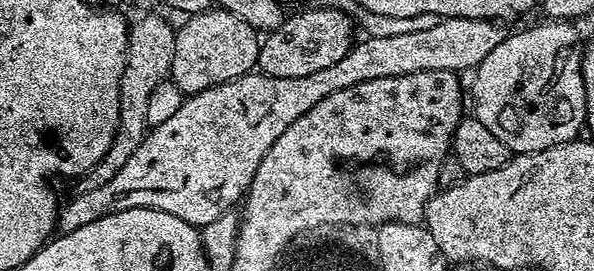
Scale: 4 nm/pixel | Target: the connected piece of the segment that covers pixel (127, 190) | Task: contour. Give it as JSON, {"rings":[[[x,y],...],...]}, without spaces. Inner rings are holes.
{"rings":[[[438,18],[428,30],[392,34],[392,38],[359,39],[340,62],[328,66],[328,70],[304,74],[304,78],[272,78],[255,70],[247,76],[187,95],[172,118],[147,131],[144,142],[136,146],[136,154],[132,154],[112,178],[102,180],[99,188],[76,193],[59,207],[57,231],[80,230],[80,226],[88,226],[88,222],[96,222],[96,218],[108,218],[108,214],[137,208],[164,210],[164,214],[176,214],[176,218],[195,226],[216,222],[216,218],[231,211],[245,197],[272,142],[301,115],[307,114],[316,102],[362,80],[430,70],[469,73],[504,42],[508,32],[502,28],[505,27],[496,20]]]}

